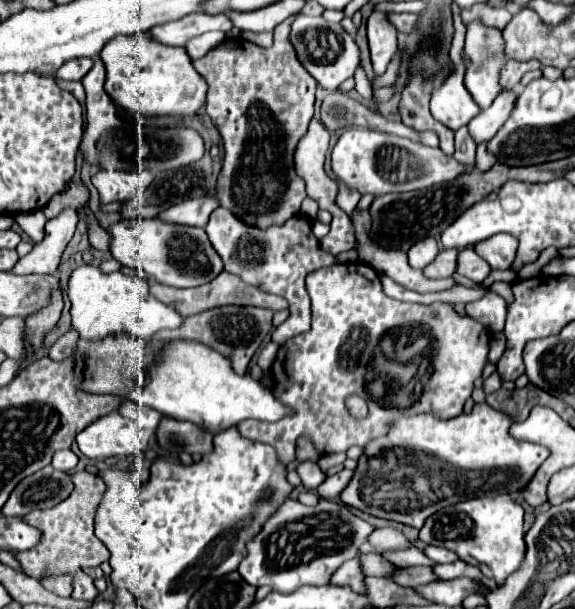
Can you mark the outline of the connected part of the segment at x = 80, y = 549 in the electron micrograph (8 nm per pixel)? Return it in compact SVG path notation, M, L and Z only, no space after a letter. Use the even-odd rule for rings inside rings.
M78 471L74 473L74 491L68 499L58 503L52 509L34 511L26 515L26 521L38 529L42 529L40 543L24 553L16 553L18 561L22 563L22 569L30 577L44 577L44 575L66 575L76 569L94 567L102 561L108 561L110 553L106 545L94 535L94 515L96 509L106 493L106 483L98 473Z

